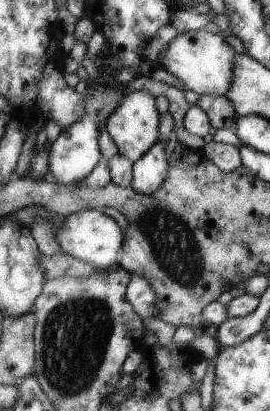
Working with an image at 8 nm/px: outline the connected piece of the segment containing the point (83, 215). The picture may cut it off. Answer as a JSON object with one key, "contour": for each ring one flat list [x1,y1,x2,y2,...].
{"contour":[[80,209,65,216,55,239,62,253,91,264,97,269,105,269,114,265,114,260,120,254,122,232,108,212,99,209]]}

